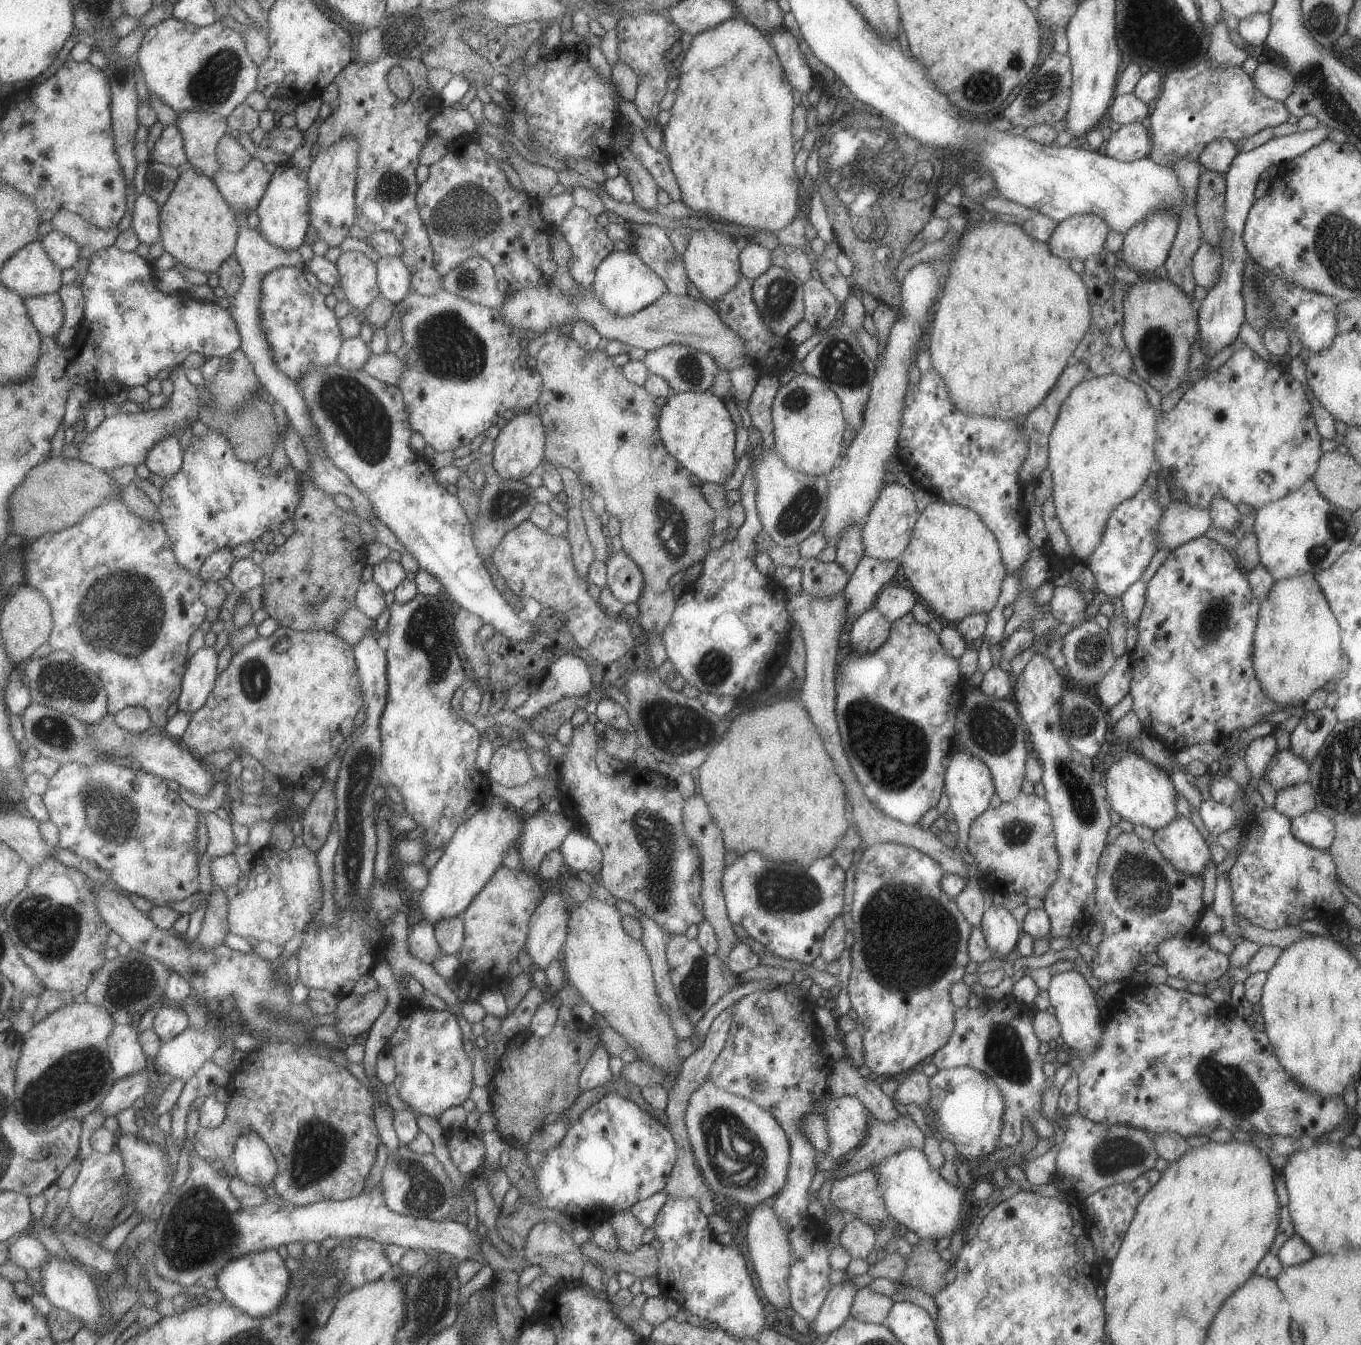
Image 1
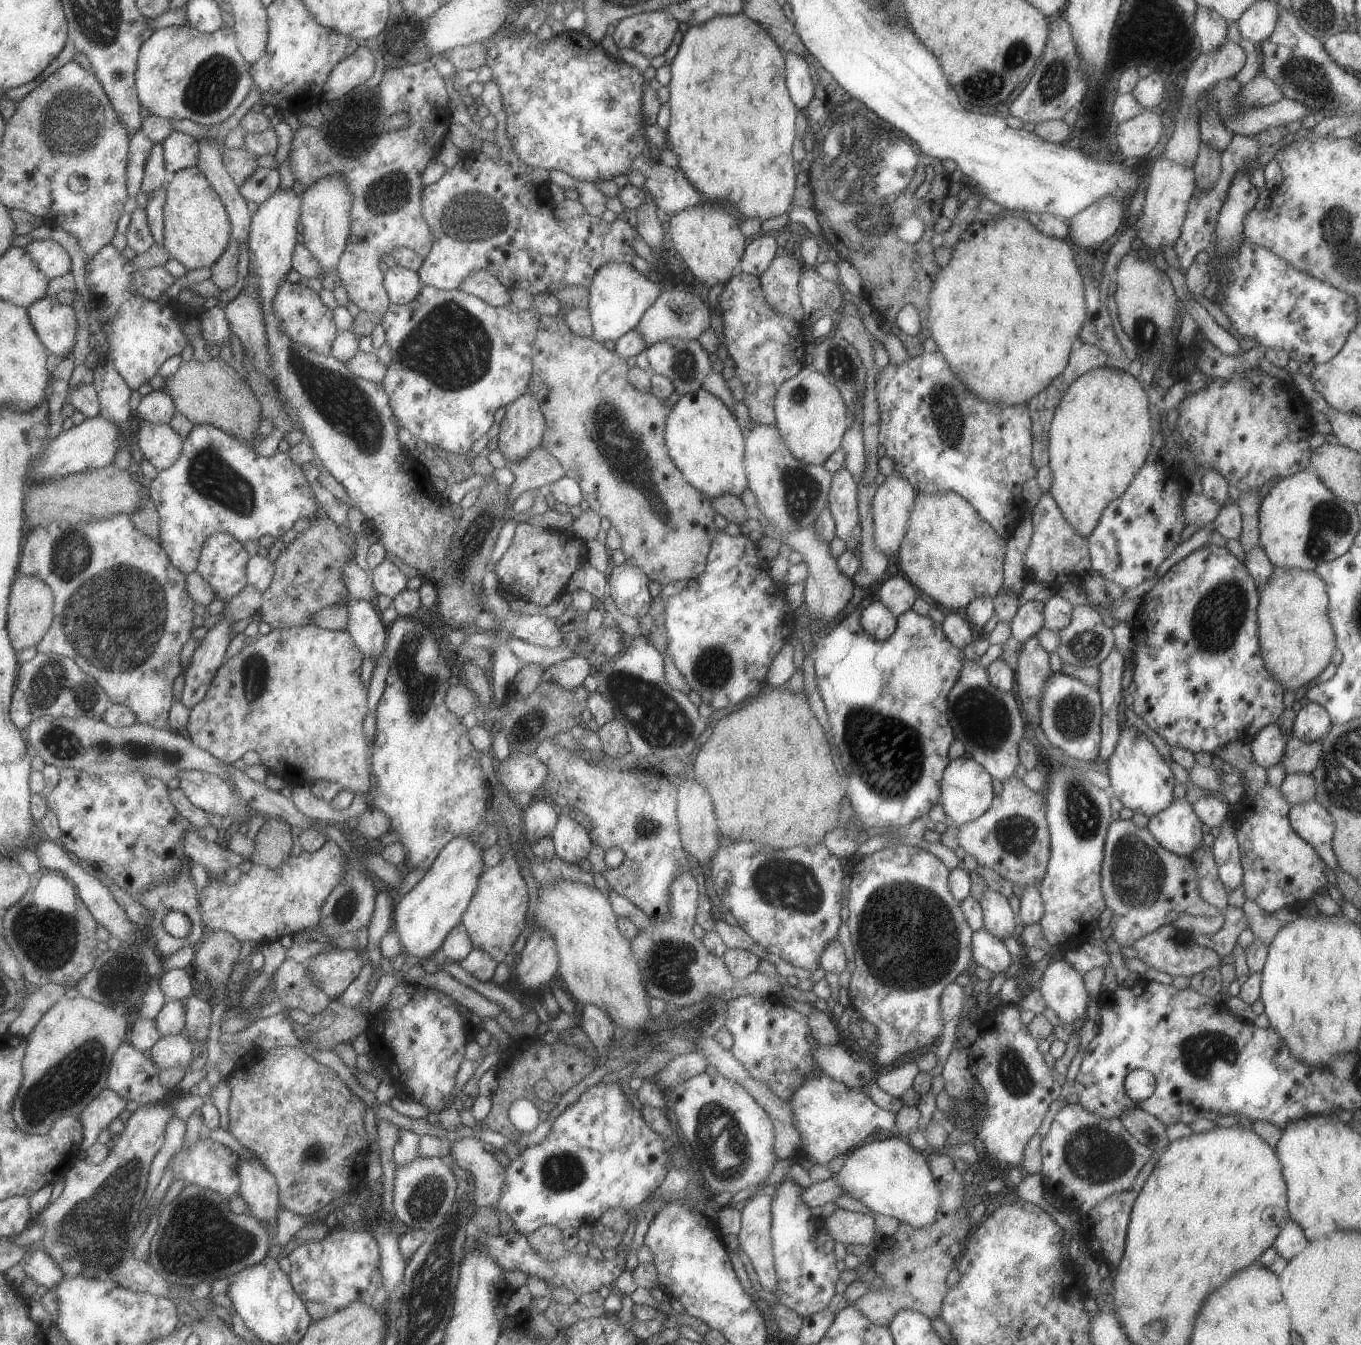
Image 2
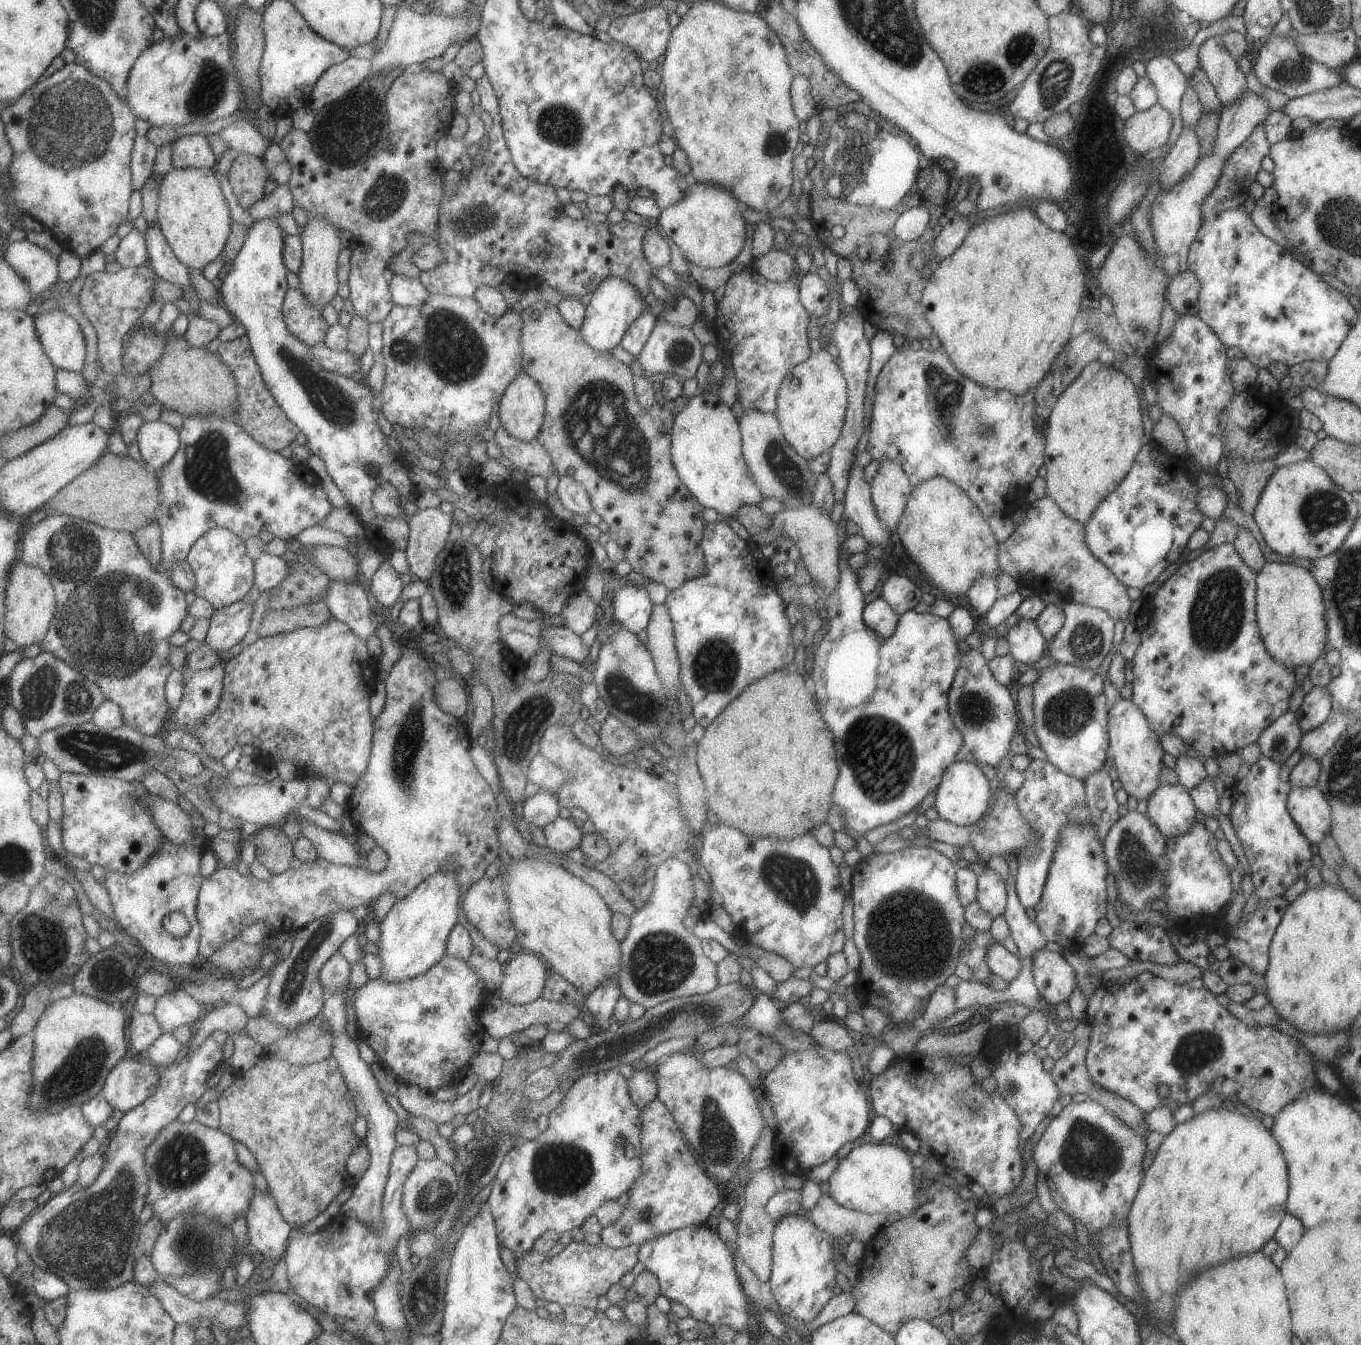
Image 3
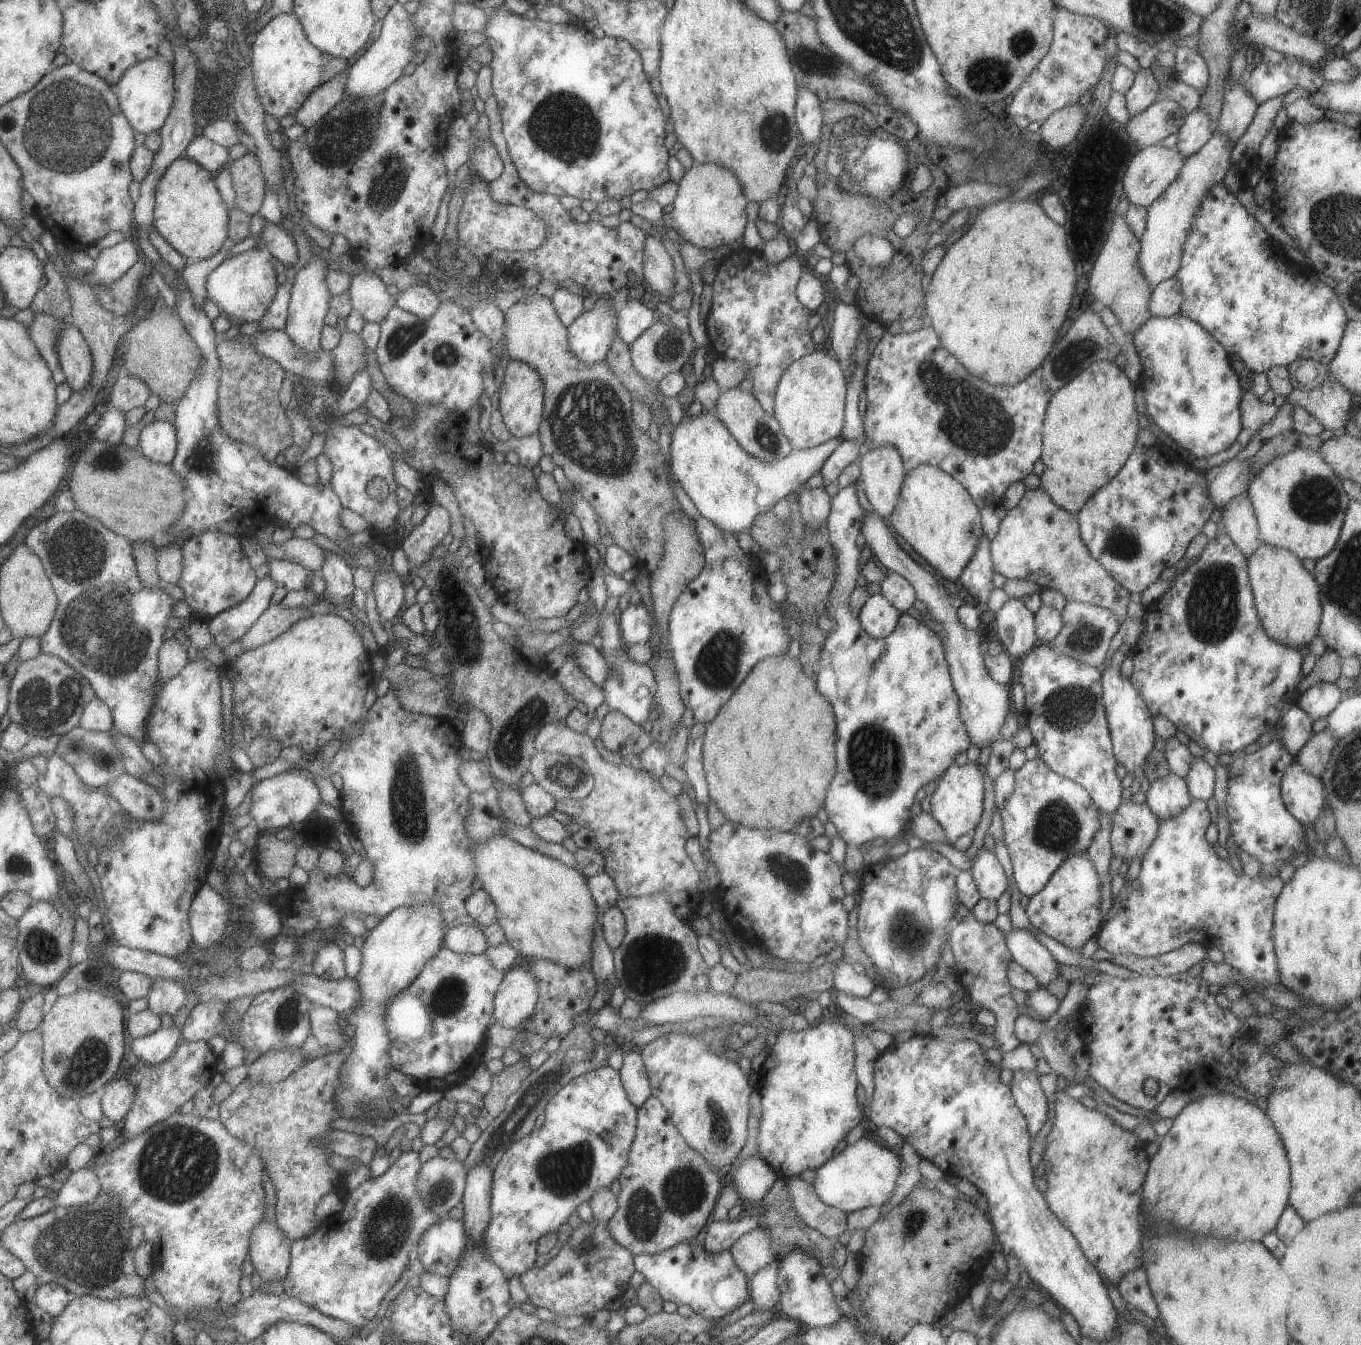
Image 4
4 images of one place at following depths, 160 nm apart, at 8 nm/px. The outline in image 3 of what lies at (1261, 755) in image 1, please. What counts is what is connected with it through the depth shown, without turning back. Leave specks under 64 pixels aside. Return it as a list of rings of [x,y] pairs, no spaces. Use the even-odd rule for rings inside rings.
[[[1284,711],[1270,726],[1263,730],[1256,744],[1264,758],[1274,762],[1285,763],[1285,760],[1299,746],[1303,732],[1293,712]]]

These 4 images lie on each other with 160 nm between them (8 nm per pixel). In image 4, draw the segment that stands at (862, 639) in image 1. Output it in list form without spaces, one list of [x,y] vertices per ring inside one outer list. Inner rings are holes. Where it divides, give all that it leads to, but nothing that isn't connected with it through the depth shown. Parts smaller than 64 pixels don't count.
[[[879,593],[865,600],[858,612],[857,620],[868,636],[883,639],[893,632],[899,622],[899,616],[901,613]]]

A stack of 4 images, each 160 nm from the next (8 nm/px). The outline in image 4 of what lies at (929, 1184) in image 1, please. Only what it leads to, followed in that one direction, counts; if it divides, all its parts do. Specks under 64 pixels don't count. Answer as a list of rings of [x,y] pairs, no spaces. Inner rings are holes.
[[[861,1137],[815,1170],[813,1190],[823,1204],[837,1208],[847,1215],[871,1206],[881,1207],[893,1193],[896,1178],[900,1173],[899,1163],[895,1152],[879,1146],[869,1138]]]

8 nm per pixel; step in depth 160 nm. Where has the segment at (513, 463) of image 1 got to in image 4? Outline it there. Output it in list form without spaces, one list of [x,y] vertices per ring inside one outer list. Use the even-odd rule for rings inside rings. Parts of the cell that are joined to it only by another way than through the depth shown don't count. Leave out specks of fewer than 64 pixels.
[[[510,359],[503,373],[503,383],[499,389],[499,412],[510,436],[529,436],[538,431],[543,411],[543,380],[525,362]]]

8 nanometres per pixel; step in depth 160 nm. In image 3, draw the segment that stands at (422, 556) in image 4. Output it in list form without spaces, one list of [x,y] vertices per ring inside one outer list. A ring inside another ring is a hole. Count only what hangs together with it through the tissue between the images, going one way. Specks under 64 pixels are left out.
[[[438,507],[438,509],[440,510],[431,510],[431,508],[429,510],[418,510],[416,514],[407,516],[407,522],[410,523],[411,535],[410,545],[407,548],[406,554],[409,560],[409,567],[411,568],[411,576],[425,582],[431,579],[433,562],[447,542],[446,535],[453,520],[451,512],[446,508]]]

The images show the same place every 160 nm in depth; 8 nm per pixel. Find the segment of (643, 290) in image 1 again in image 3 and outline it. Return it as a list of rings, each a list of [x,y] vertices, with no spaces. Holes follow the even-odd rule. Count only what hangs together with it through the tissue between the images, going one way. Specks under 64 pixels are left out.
[[[605,278],[599,282],[596,290],[589,296],[589,303],[586,305],[583,323],[579,326],[579,334],[583,342],[597,352],[609,353],[619,345],[627,326],[646,310],[645,300],[641,294],[629,286],[629,282],[623,282],[621,278]]]

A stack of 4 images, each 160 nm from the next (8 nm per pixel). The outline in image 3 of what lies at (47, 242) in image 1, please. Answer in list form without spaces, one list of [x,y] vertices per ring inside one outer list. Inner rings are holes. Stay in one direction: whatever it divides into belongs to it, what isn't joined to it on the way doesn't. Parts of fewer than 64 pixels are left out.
[[[27,238],[10,244],[4,257],[15,268],[15,274],[19,274],[29,284],[30,291],[35,296],[46,295],[60,281],[59,262],[61,260]]]

